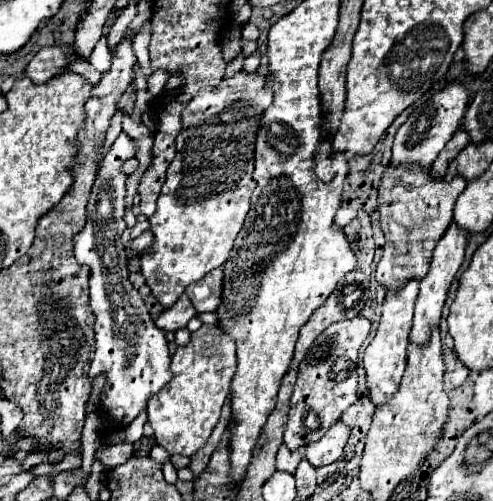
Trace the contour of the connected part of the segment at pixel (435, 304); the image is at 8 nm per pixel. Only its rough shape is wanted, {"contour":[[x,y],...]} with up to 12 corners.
{"contour":[[451,224],[421,280],[411,330],[427,344],[465,258],[467,234]]}

